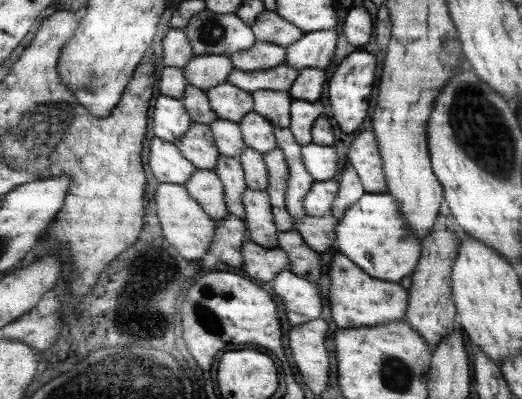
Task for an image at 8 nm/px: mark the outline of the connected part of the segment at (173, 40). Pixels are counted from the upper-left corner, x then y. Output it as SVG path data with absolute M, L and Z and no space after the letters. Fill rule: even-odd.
M170 28L162 38L162 61L164 66L183 69L195 56L184 30Z

